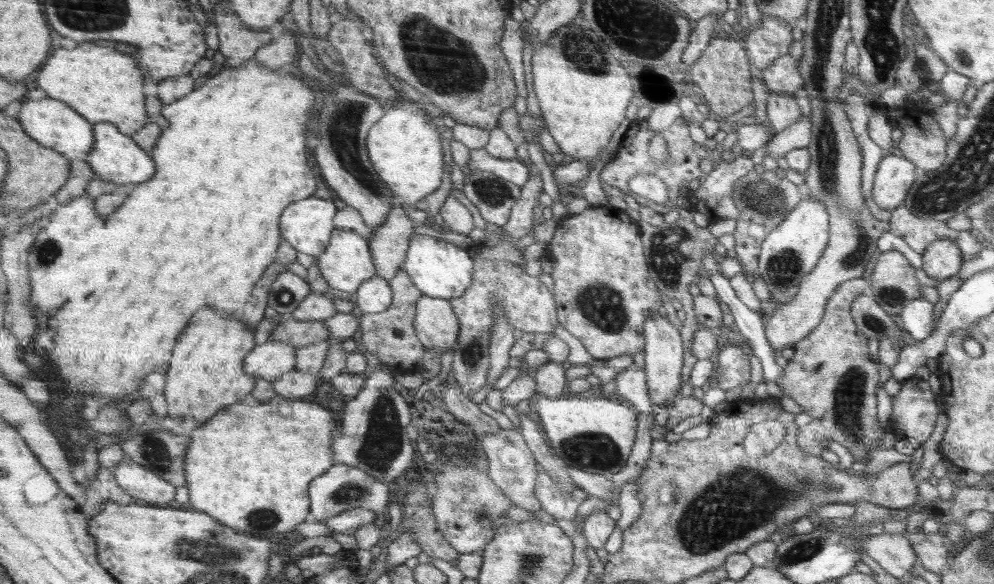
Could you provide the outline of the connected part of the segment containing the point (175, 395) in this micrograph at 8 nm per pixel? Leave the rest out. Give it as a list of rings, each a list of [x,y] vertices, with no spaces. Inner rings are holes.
[[[210,308],[200,310],[196,320],[192,320],[192,328],[180,336],[172,368],[165,374],[163,394],[168,404],[167,416],[193,416],[197,426],[202,426],[225,407],[245,402],[246,395],[255,391],[257,380],[244,369],[246,356],[255,346],[254,329],[242,319],[218,318],[218,312]]]

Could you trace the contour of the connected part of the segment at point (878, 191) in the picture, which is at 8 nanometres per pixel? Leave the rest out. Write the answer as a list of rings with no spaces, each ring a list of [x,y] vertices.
[[[900,154],[885,156],[876,170],[872,200],[883,209],[903,205],[918,174],[916,166]]]

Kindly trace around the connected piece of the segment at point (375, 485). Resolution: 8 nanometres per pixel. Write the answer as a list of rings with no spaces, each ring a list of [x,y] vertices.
[[[334,464],[330,470],[324,472],[311,483],[310,486],[311,521],[324,522],[340,512],[353,508],[367,508],[376,514],[374,523],[381,530],[386,523],[385,510],[390,500],[390,490],[386,483],[377,481],[373,476],[360,469]]]

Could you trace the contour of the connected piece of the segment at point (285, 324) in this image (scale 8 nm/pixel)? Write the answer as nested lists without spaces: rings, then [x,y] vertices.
[[[288,319],[279,322],[272,330],[269,340],[282,340],[294,344],[296,348],[321,343],[329,335],[323,320],[300,321]]]

